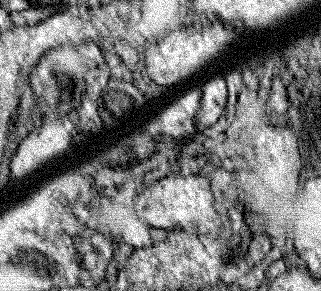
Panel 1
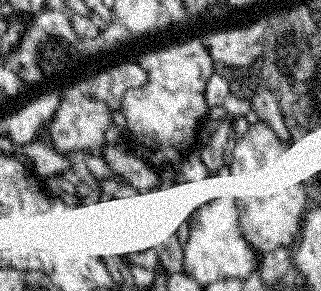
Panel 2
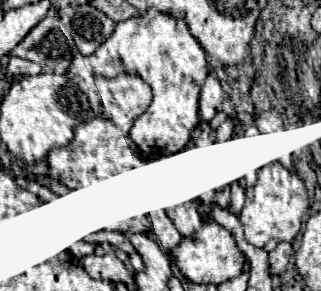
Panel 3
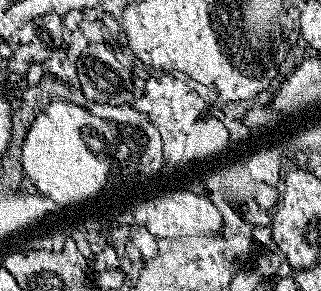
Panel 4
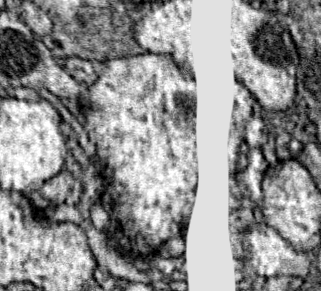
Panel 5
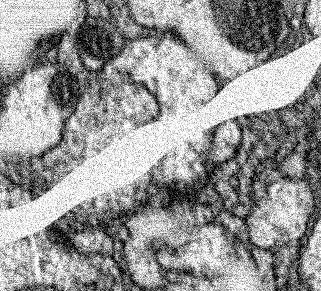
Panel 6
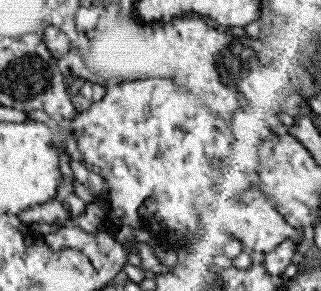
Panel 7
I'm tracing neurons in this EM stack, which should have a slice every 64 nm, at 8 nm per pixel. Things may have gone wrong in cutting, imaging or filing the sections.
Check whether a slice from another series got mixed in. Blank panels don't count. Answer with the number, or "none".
none

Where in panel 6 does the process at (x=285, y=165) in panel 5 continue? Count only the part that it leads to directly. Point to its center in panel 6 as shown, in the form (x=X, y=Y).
(x=280, y=220)

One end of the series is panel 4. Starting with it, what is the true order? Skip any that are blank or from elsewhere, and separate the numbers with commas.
4, 1, 6, 3, 2, 7, 5

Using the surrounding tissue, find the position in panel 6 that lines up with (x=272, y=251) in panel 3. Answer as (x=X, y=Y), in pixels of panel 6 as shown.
(x=277, y=254)

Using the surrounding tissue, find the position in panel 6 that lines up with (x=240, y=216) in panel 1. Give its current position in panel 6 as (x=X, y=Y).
(x=248, y=253)

